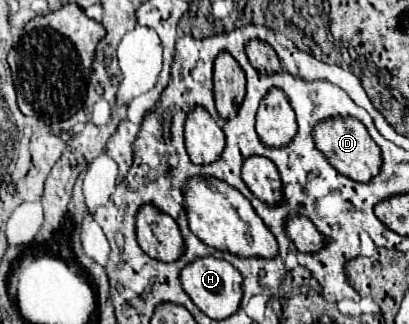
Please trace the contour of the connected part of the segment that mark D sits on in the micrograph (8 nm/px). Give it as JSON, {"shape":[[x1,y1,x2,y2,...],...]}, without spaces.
{"shape":[[329,117,315,125,313,129,313,141,317,149,327,157,327,161,345,177,353,181,367,183,371,177,375,177,381,171,381,151,375,145,375,141,369,137,365,125,357,121,355,117]]}

